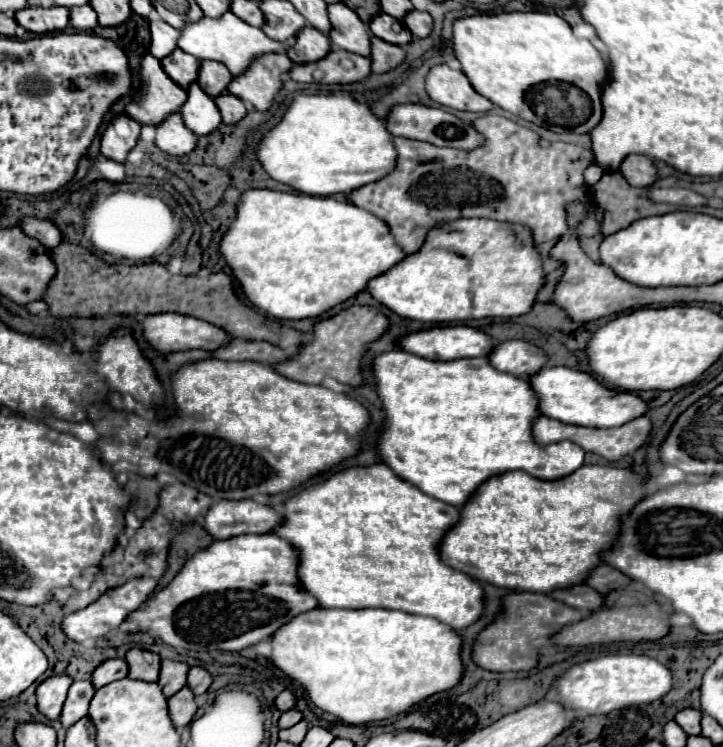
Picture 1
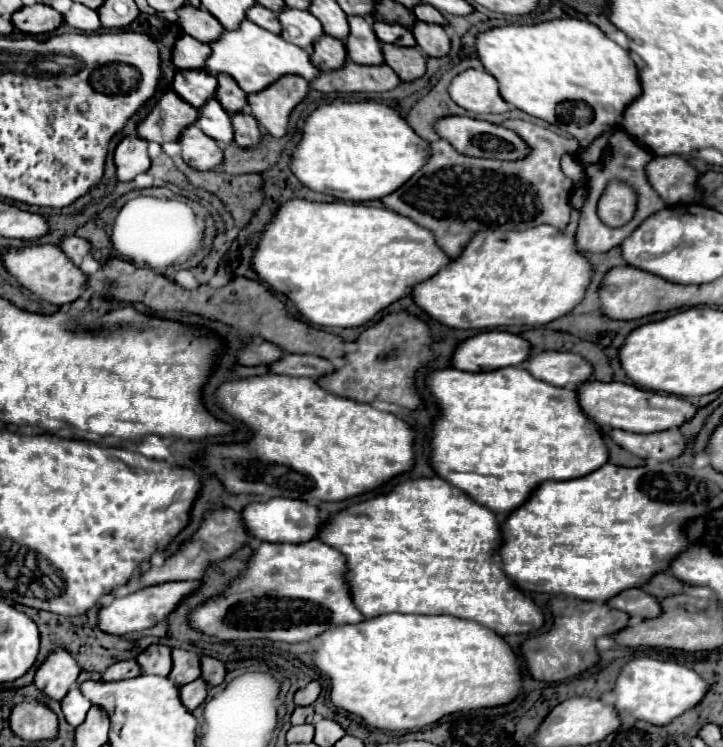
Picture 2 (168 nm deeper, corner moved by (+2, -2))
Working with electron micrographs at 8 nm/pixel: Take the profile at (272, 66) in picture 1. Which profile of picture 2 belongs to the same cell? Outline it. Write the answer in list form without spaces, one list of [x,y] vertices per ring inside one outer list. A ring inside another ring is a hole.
[[[282,76],[282,80],[270,84],[266,92],[248,96],[250,114],[268,134],[276,138],[284,136],[292,108],[306,96],[306,92],[308,82],[302,76]]]

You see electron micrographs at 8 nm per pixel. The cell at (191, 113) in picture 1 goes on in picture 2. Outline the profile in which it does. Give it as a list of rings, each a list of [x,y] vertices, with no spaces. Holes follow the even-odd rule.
[[[208,100],[200,110],[198,110],[198,120],[196,126],[210,138],[222,144],[230,144],[234,138],[232,124],[230,124],[230,114],[218,104],[218,100]]]

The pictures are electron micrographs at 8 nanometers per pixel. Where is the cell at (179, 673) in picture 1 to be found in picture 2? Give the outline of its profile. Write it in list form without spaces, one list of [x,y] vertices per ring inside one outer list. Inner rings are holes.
[[[172,650],[172,672],[168,674],[176,686],[184,686],[200,676],[200,658],[194,652]]]

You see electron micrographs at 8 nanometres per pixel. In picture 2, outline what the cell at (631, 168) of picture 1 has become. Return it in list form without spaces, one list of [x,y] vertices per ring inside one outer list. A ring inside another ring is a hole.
[[[654,156],[646,164],[646,178],[668,206],[692,204],[698,198],[698,172],[680,156]]]

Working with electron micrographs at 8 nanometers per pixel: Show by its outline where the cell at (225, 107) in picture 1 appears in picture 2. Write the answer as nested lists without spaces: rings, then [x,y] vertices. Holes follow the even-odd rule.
[[[236,112],[236,114],[230,114],[230,118],[232,118],[232,128],[234,128],[234,142],[238,146],[246,148],[246,146],[258,144],[262,132],[252,114]]]

